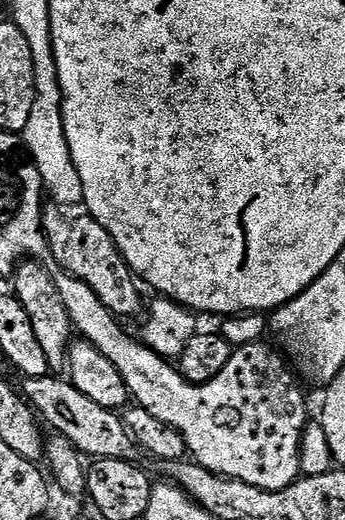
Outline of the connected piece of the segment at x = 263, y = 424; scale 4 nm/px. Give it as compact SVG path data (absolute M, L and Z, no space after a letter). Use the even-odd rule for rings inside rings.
M71 275L59 278L62 303L66 303L66 311L70 315L75 332L85 340L98 347L118 367L122 379L126 379L129 394L136 397L138 405L156 416L162 424L175 430L182 438L196 464L221 473L223 477L233 477L242 483L250 483L266 491L279 491L290 487L301 476L300 445L303 443L304 429L310 422L308 416L308 401L304 398L305 386L301 378L294 372L287 357L275 344L255 343L241 345L232 354L232 358L220 374L214 379L196 385L187 381L179 368L169 358L160 357L143 340L131 337L123 329L115 313L111 313L100 296L98 296L87 282Z

